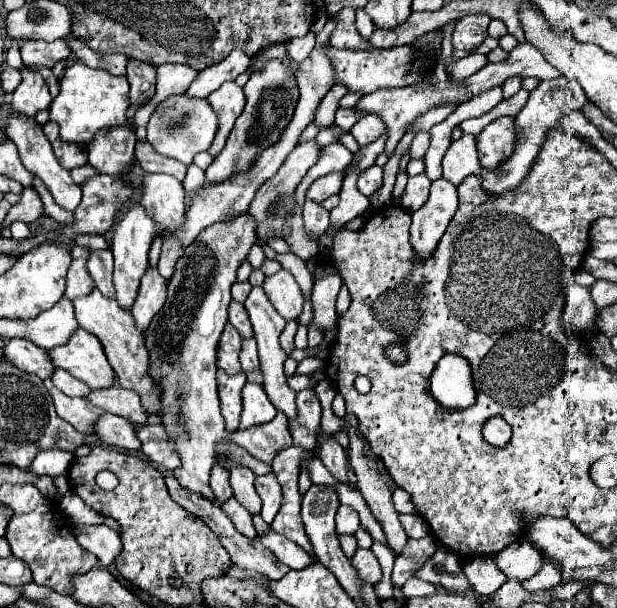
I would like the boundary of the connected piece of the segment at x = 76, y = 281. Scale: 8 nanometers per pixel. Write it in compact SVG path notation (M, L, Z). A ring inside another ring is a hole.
M73 247L71 249L71 267L69 267L69 273L67 273L67 291L65 291L65 297L67 299L77 299L77 297L83 297L83 295L89 295L91 293L91 287L95 287L95 281L93 277L89 275L87 271L87 259L89 259L91 251L85 249L85 247Z

